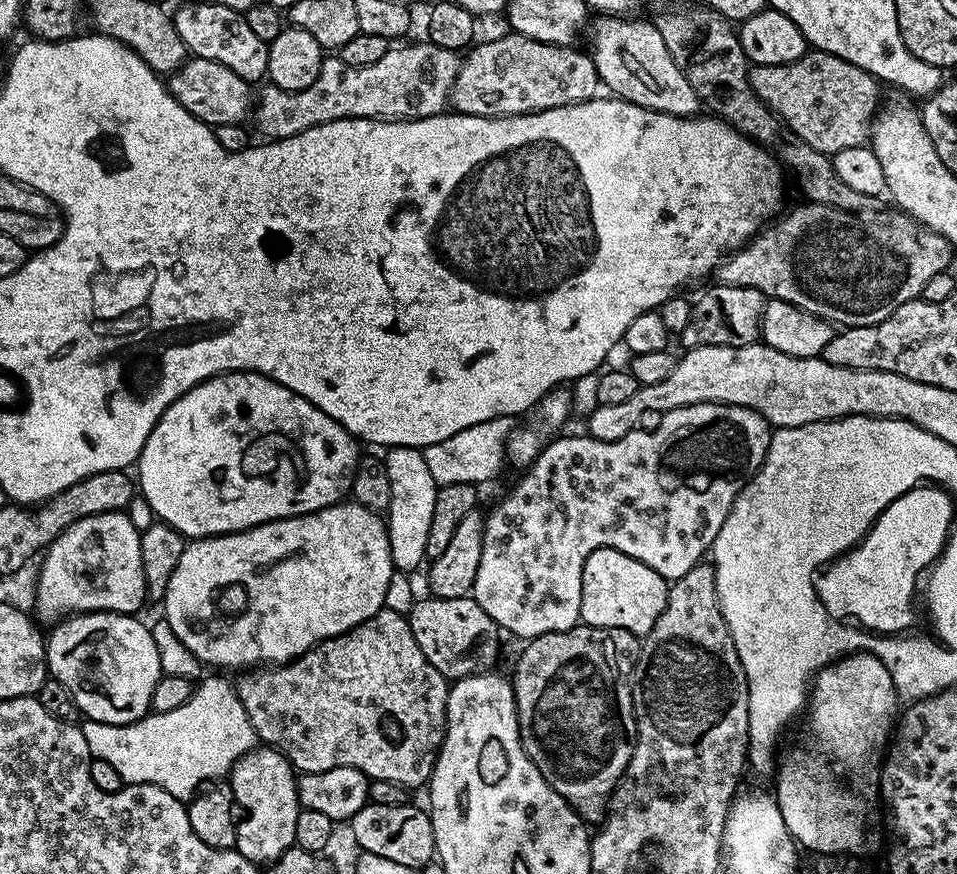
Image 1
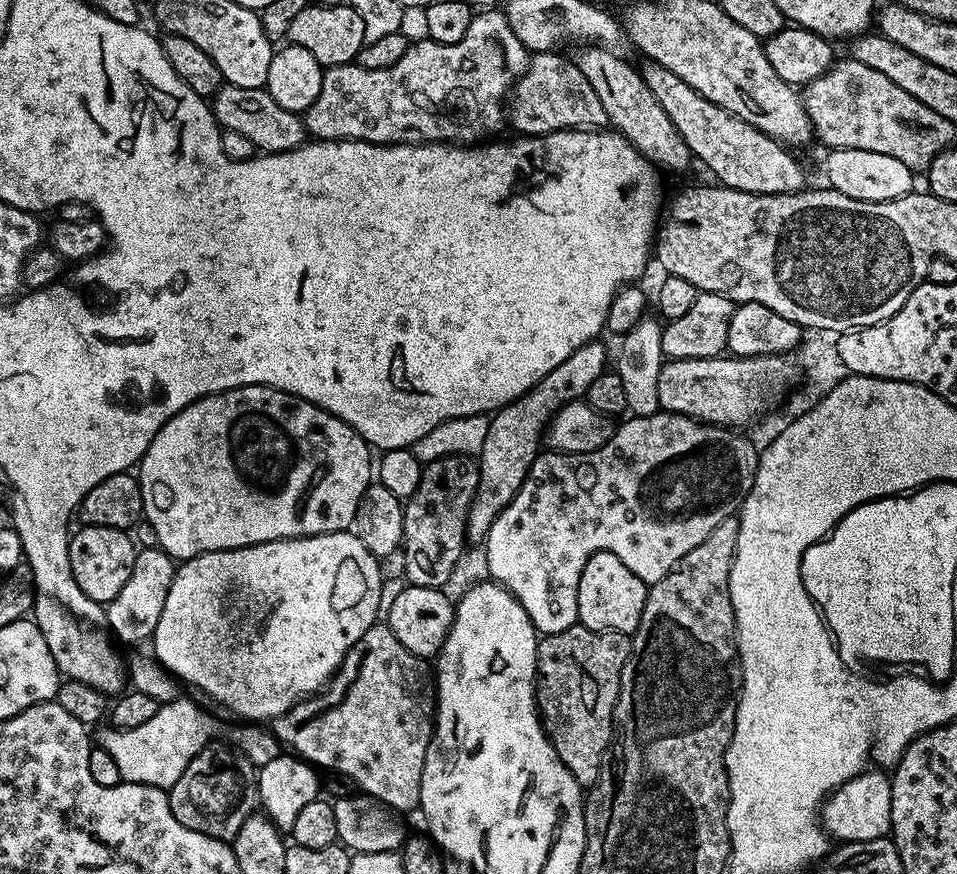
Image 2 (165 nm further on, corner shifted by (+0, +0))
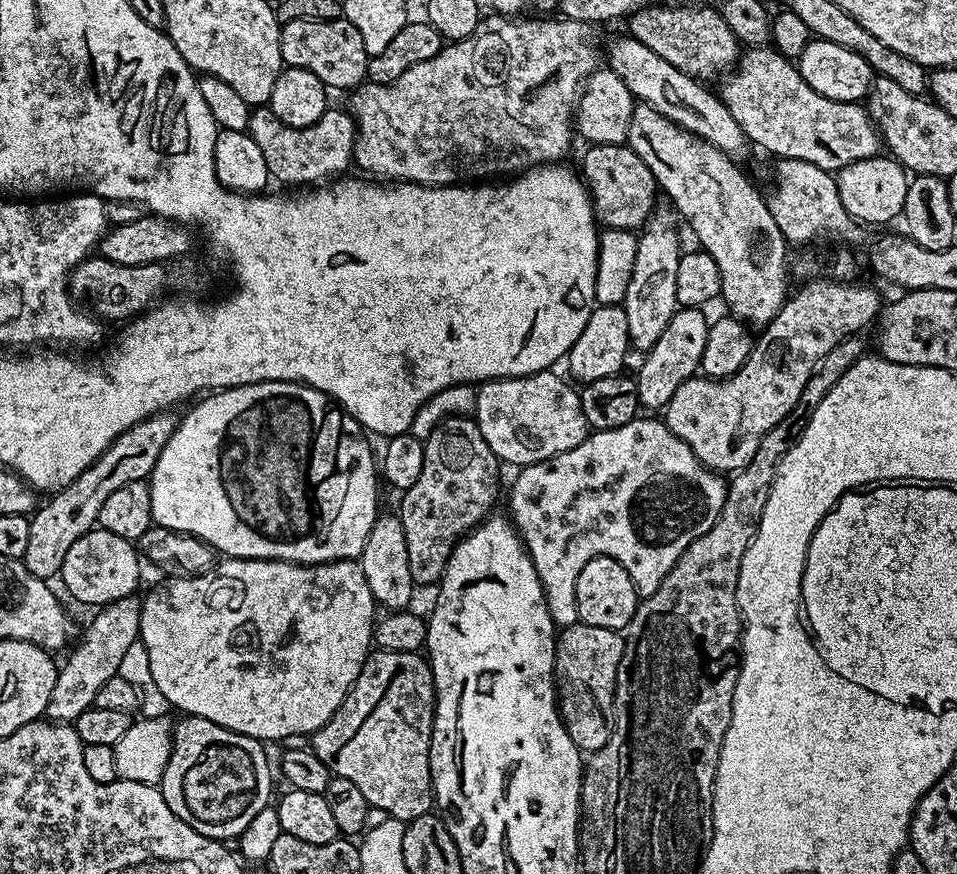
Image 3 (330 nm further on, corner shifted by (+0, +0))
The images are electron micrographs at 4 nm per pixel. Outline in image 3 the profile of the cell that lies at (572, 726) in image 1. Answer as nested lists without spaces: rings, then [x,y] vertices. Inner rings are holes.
[[[579,622],[567,625],[556,637],[556,698],[560,719],[581,753],[598,751],[612,733],[616,717],[616,679],[625,637],[617,630]]]

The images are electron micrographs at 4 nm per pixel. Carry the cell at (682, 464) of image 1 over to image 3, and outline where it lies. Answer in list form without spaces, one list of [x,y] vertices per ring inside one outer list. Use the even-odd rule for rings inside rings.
[[[637,418],[626,422],[626,426],[618,426],[614,430],[593,431],[578,446],[574,446],[574,450],[566,450],[554,458],[546,458],[537,464],[523,465],[517,472],[520,473],[517,474],[516,481],[512,484],[512,497],[508,500],[509,510],[507,509],[507,511],[510,513],[510,519],[516,531],[520,533],[521,540],[524,541],[525,550],[534,562],[534,570],[538,570],[538,578],[544,587],[544,597],[548,603],[548,609],[557,626],[577,623],[574,586],[578,582],[578,574],[582,574],[582,566],[586,566],[586,562],[599,556],[609,556],[617,560],[626,570],[626,574],[630,574],[637,593],[641,597],[654,594],[654,590],[658,590],[658,586],[662,586],[662,578],[666,578],[666,574],[670,574],[674,562],[678,562],[682,550],[686,550],[686,546],[690,546],[690,542],[694,542],[694,538],[702,538],[702,534],[706,534],[706,530],[710,530],[714,526],[728,493],[725,477],[706,467],[696,457],[694,450],[690,450],[690,446],[686,442],[682,442],[682,438],[674,435],[660,418],[656,418],[656,420]]]

